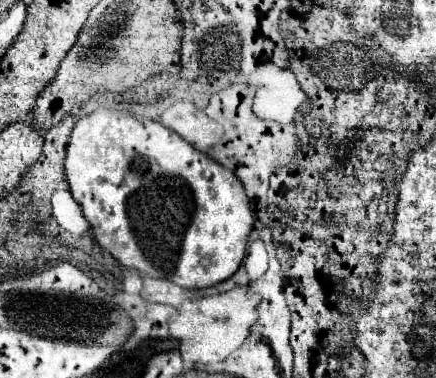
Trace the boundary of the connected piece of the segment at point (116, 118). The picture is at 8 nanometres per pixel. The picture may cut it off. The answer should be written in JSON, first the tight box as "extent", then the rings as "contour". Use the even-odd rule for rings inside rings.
{"extent":[65,109,253,289],"contour":[[[97,109],[91,115],[85,115],[77,121],[71,139],[69,139],[69,147],[67,147],[67,157],[65,157],[65,175],[69,181],[69,189],[75,197],[75,201],[81,205],[85,219],[89,221],[91,229],[93,229],[93,237],[95,241],[107,249],[121,265],[125,267],[133,267],[149,277],[167,277],[169,281],[187,287],[187,289],[203,289],[203,287],[213,287],[225,279],[229,279],[241,265],[243,257],[245,257],[245,243],[249,237],[249,231],[253,227],[253,213],[249,207],[249,197],[245,195],[245,189],[241,185],[241,181],[235,177],[235,173],[231,173],[229,169],[225,169],[223,165],[219,165],[217,161],[209,159],[205,153],[197,151],[193,145],[189,145],[185,139],[181,139],[177,133],[173,133],[171,129],[163,127],[157,121],[145,119],[145,117],[137,117],[131,115],[129,111],[113,111],[113,109]]]}

